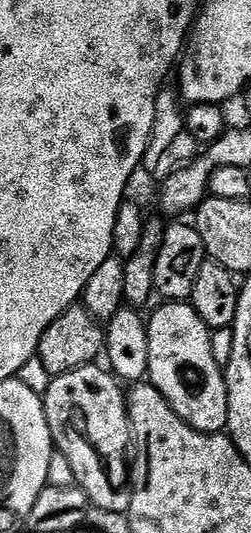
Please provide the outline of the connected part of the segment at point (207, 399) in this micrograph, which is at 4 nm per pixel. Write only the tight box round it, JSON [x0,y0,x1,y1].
[147,301,229,434]

